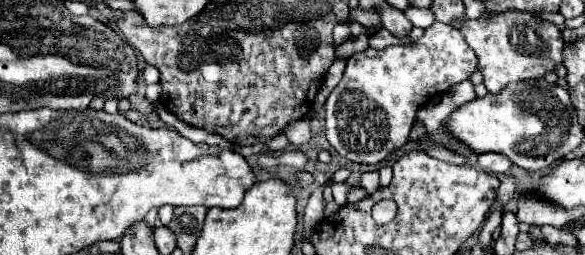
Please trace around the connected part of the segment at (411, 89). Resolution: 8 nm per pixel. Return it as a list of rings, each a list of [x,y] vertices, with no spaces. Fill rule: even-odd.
[[[439,21],[427,27],[423,37],[413,45],[393,45],[381,51],[369,47],[365,51],[353,53],[347,61],[339,85],[331,91],[331,95],[325,101],[327,141],[345,159],[363,165],[375,165],[387,159],[387,155],[393,149],[405,145],[419,107],[423,107],[433,95],[445,93],[453,85],[469,79],[473,71],[477,71],[477,57],[463,39],[463,35],[459,35],[455,27],[449,27]]]

